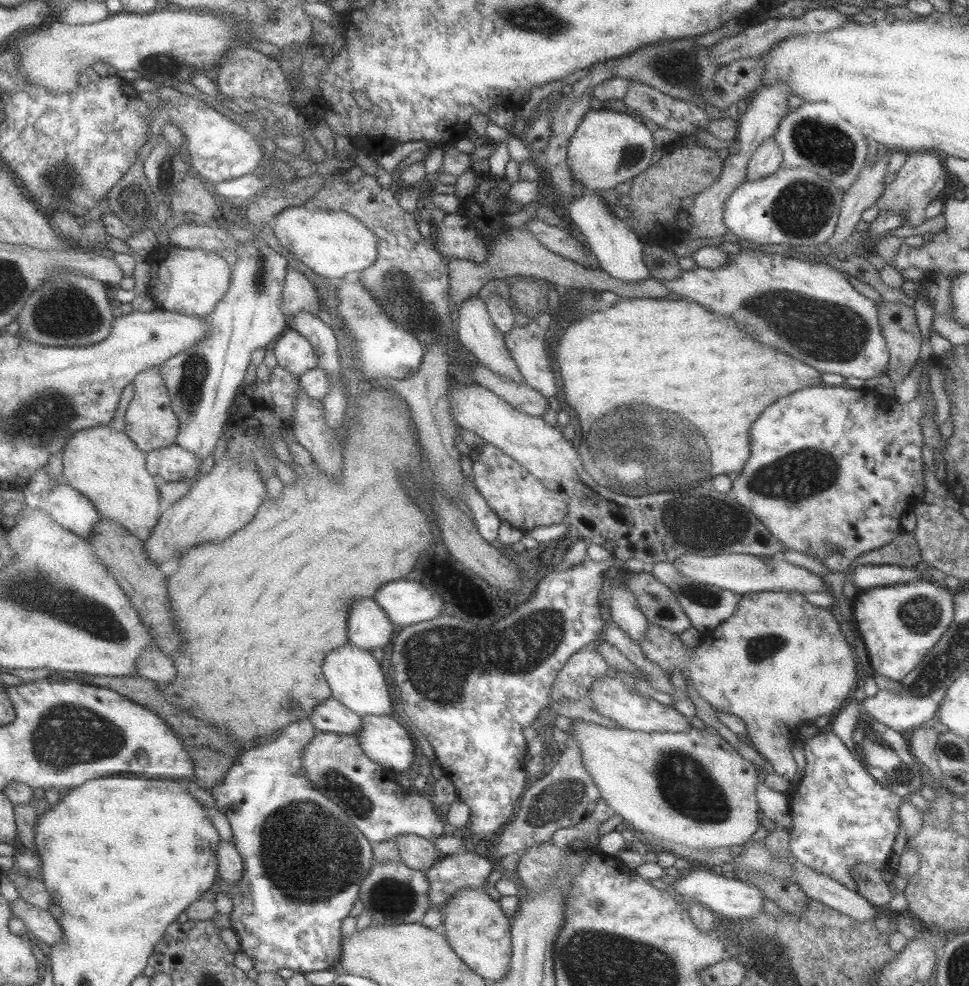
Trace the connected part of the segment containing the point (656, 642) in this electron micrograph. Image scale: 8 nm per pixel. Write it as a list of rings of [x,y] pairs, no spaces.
[[[761,591],[742,594],[737,601],[735,612],[712,630],[713,632],[709,632],[709,636],[705,636],[705,640],[701,640],[701,648],[688,650],[681,643],[679,634],[672,634],[659,626],[651,625],[651,623],[647,622],[647,633],[645,633],[645,637],[641,641],[637,641],[637,644],[639,644],[639,648],[643,652],[643,656],[647,660],[651,660],[653,664],[657,664],[665,674],[671,674],[672,670],[677,669],[683,677],[689,677],[699,697],[711,705],[711,707],[721,712],[738,716],[745,723],[746,736],[744,738],[746,743],[770,764],[774,774],[785,778],[787,781],[791,781],[795,776],[796,770],[796,764],[791,755],[791,745],[795,742],[795,736],[783,736],[778,734],[778,732],[785,730],[785,732],[793,734],[793,730],[798,730],[800,725],[813,723],[817,716],[827,716],[831,712],[841,709],[841,704],[844,704],[852,696],[852,691],[855,688],[855,676],[857,674],[855,672],[855,660],[853,660],[854,648],[845,641],[845,637],[841,634],[833,615],[826,608],[811,605],[805,601],[801,592],[797,591]]]

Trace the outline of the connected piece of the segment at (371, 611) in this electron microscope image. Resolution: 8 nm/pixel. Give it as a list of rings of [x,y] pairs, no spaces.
[[[374,598],[357,599],[349,613],[350,642],[371,652],[374,648],[382,650],[397,632],[397,625],[389,619],[384,608]]]

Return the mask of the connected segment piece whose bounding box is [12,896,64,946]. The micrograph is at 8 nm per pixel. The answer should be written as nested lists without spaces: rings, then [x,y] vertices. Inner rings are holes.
[[[18,896],[12,902],[13,914],[19,918],[32,937],[37,938],[47,945],[56,945],[64,939],[64,932],[57,919],[47,910],[33,906]]]

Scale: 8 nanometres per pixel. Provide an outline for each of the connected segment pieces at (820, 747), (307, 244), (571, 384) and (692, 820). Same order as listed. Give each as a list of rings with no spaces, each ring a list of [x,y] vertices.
[[[829,729],[818,732],[803,744],[805,774],[800,778],[792,793],[788,796],[789,812],[792,818],[792,830],[789,830],[789,850],[795,858],[815,872],[830,876],[845,888],[856,890],[855,881],[848,876],[855,863],[865,863],[877,870],[888,864],[887,857],[897,834],[900,820],[898,806],[903,798],[881,786],[855,760],[854,754]]]
[[[293,206],[287,208],[275,219],[268,235],[276,237],[280,244],[304,265],[328,279],[345,279],[350,275],[358,275],[366,268],[372,267],[379,256],[377,235],[361,223],[359,219],[347,212],[323,211],[315,208],[307,209],[303,206]]]
[[[619,298],[607,310],[602,312],[593,310],[591,314],[581,317],[580,320],[571,321],[563,330],[561,337],[557,337],[556,346],[557,368],[559,368],[561,388],[563,388],[564,394],[562,402],[575,410],[581,432],[584,432],[585,436],[589,436],[589,452],[586,450],[585,437],[582,436],[575,453],[577,453],[583,469],[588,471],[597,483],[613,492],[627,494],[627,496],[637,496],[637,492],[657,492],[657,480],[665,480],[665,484],[685,484],[685,480],[689,480],[689,476],[693,476],[693,480],[709,480],[717,474],[739,472],[749,456],[747,428],[759,416],[759,412],[765,406],[769,406],[773,400],[777,400],[785,394],[811,385],[823,385],[819,377],[821,372],[789,358],[781,352],[763,348],[761,344],[757,344],[755,340],[751,340],[743,332],[739,332],[735,328],[733,320],[721,318],[718,314],[705,310],[696,302],[685,299]]]
[[[575,719],[566,732],[572,732],[580,750],[581,765],[596,784],[600,798],[629,828],[701,851],[719,846],[737,850],[759,825],[756,786],[761,781],[761,772],[717,734],[694,727],[683,733],[607,728],[584,719]]]

